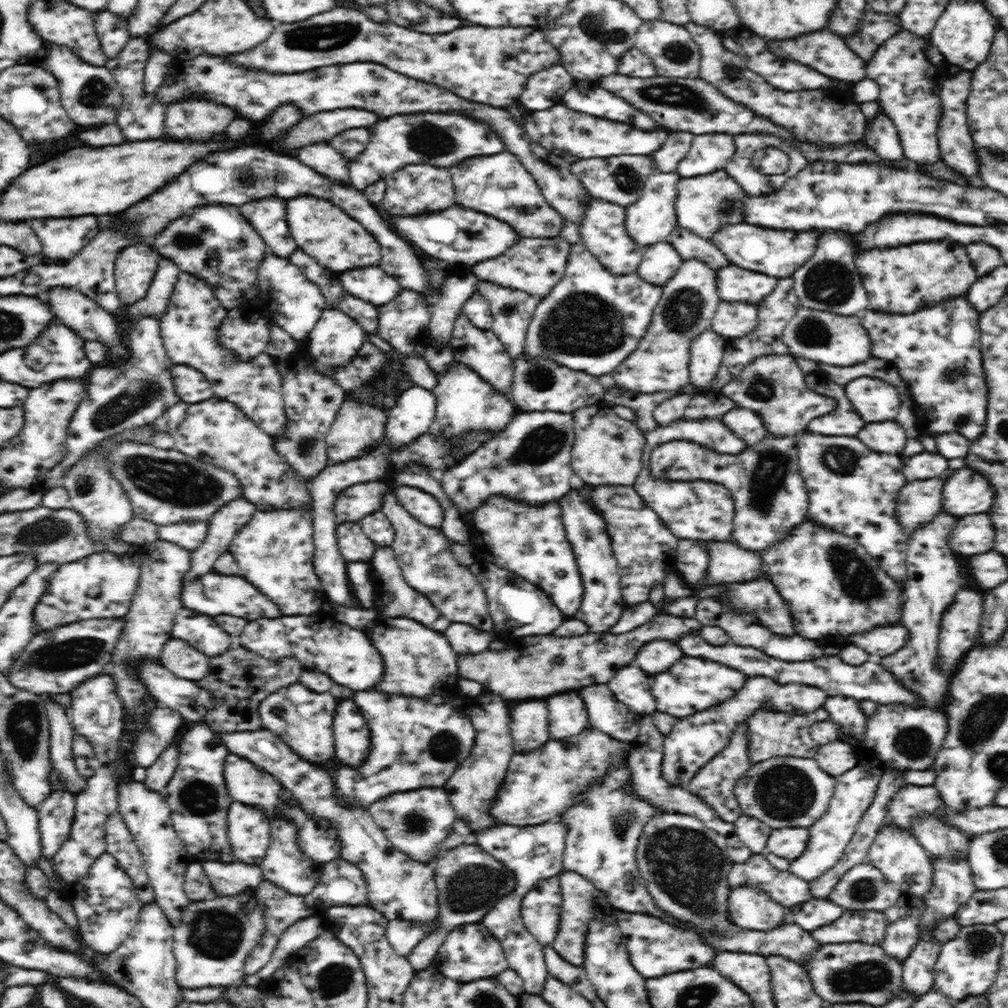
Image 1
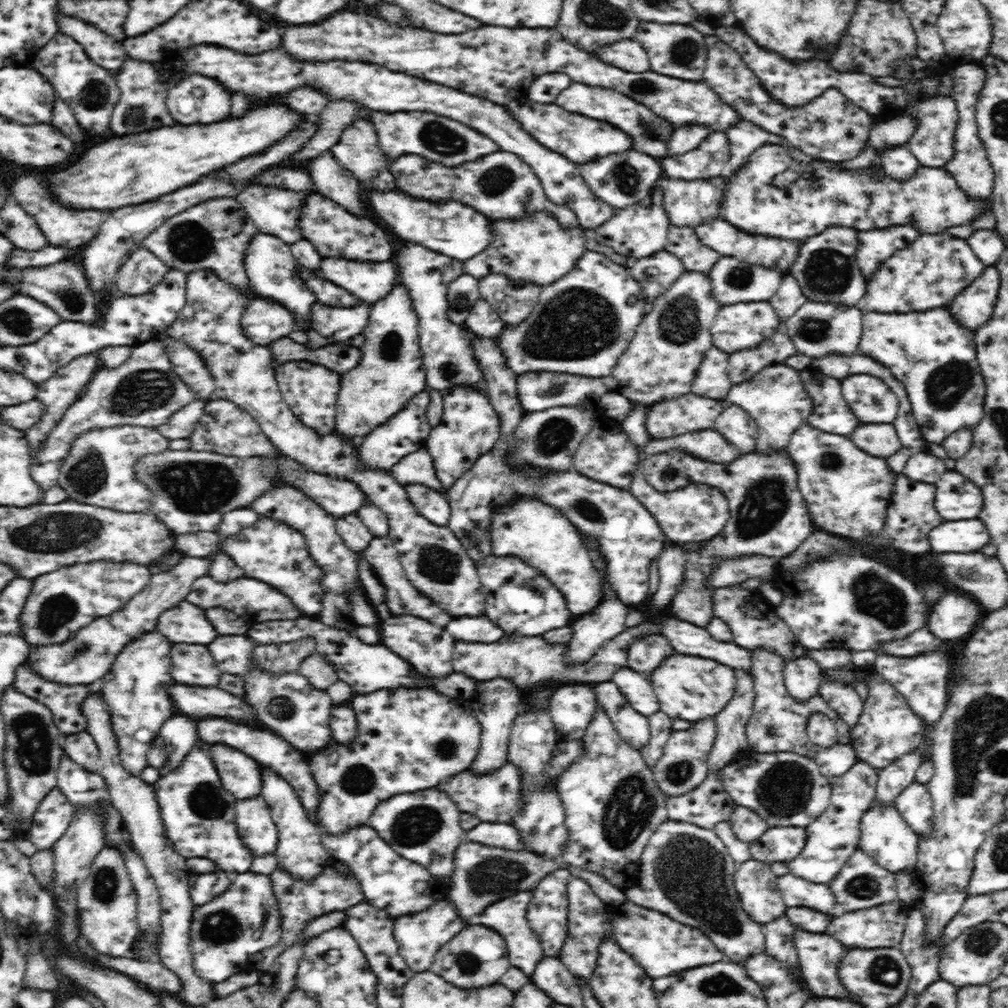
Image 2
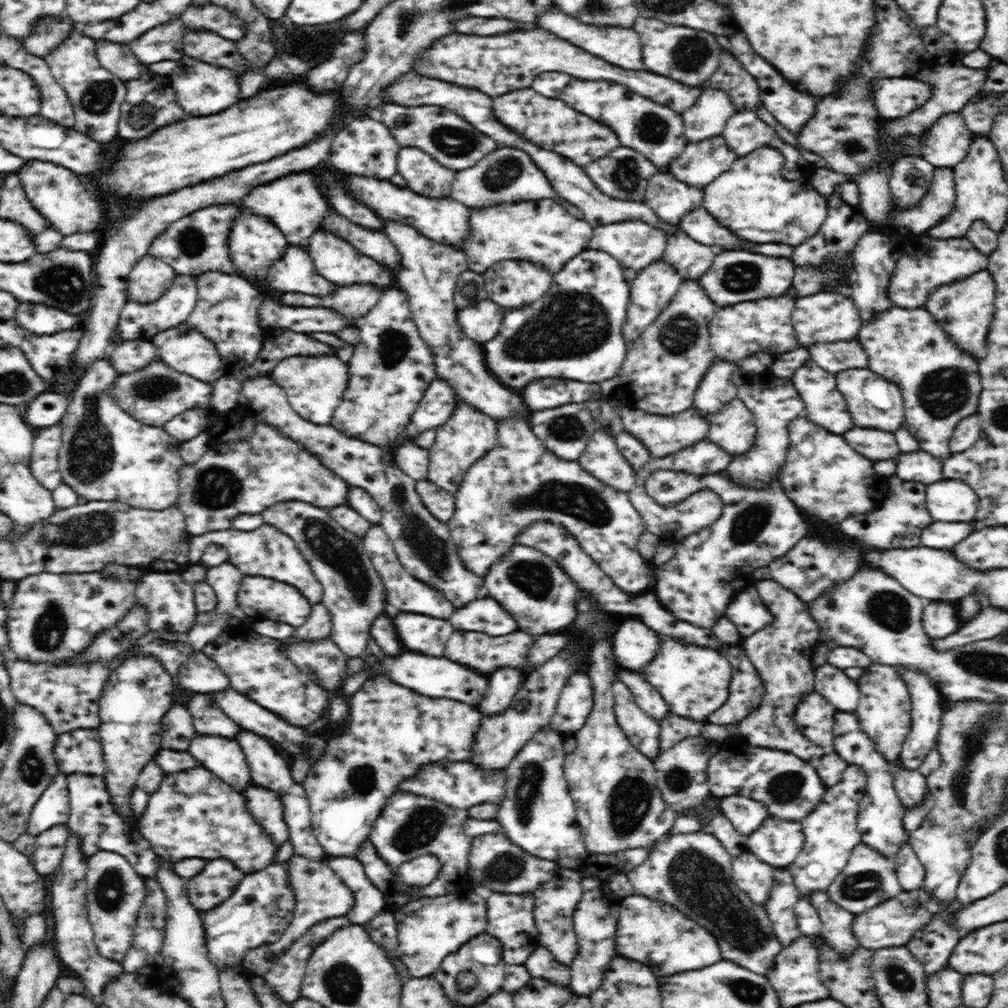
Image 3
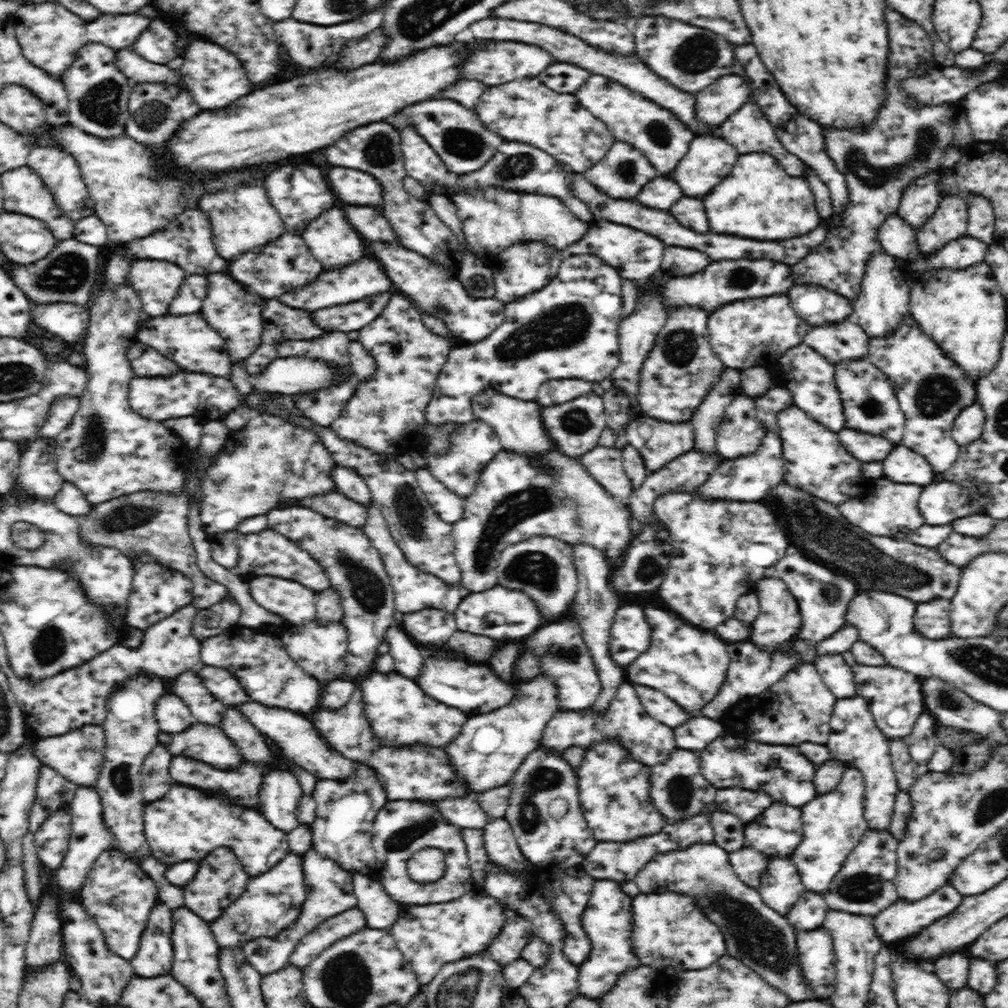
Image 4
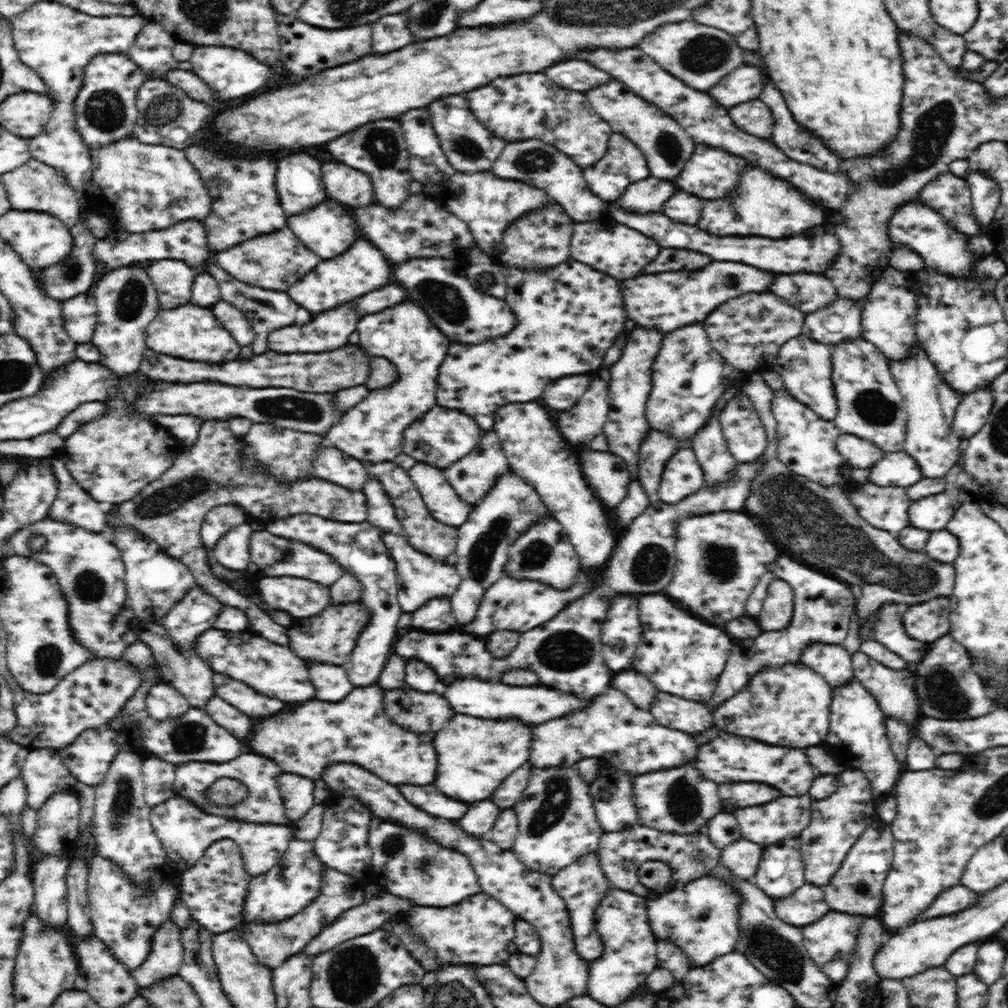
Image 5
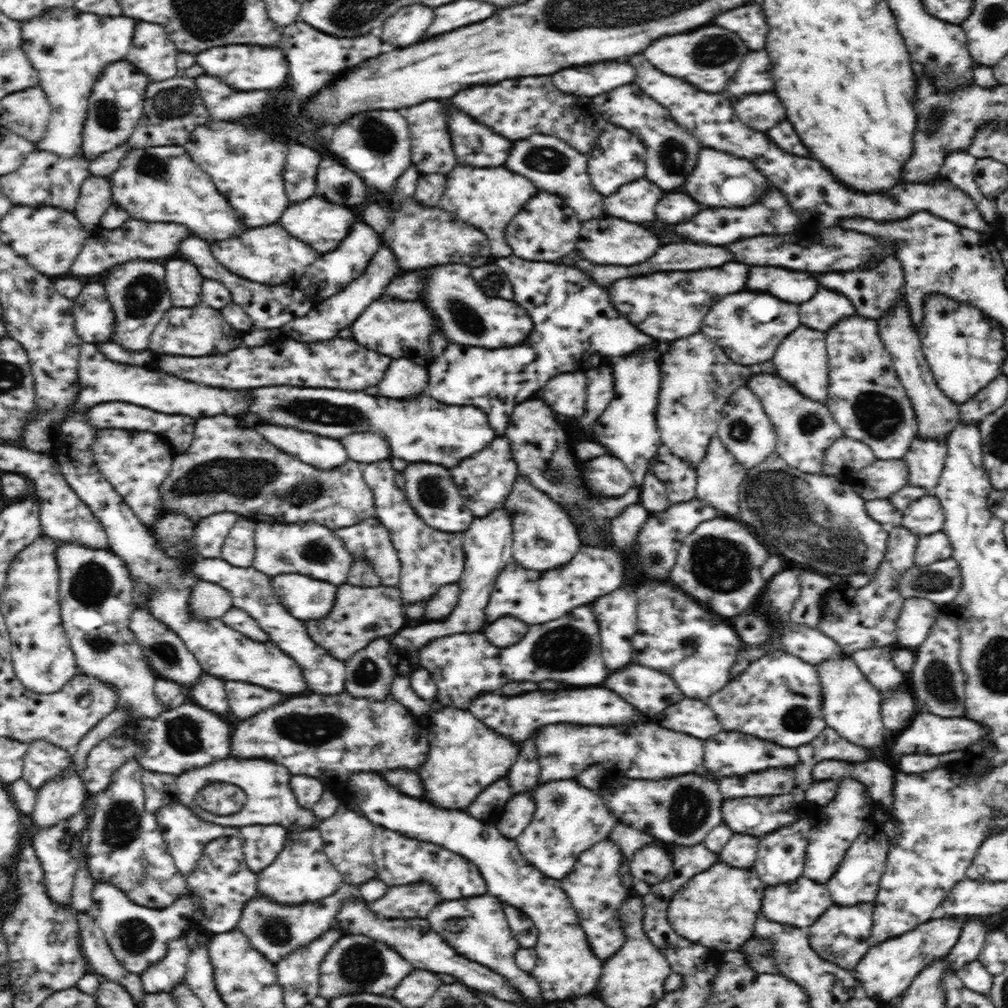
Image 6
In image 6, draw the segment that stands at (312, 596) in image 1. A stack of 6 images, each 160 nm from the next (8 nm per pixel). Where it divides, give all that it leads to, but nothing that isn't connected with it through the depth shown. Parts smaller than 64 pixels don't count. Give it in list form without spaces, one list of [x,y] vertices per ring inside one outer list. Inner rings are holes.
[[[315,522],[296,524],[256,524],[255,555],[252,567],[268,576],[302,574],[323,580],[336,586],[346,583],[346,577],[354,564],[353,556],[346,550],[342,539],[330,529]]]

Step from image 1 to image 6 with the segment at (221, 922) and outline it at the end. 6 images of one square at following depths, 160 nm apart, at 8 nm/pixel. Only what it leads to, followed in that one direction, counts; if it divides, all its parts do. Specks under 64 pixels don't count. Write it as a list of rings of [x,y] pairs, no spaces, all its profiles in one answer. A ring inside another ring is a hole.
[[[320,830],[290,831],[286,845],[270,866],[257,873],[257,896],[278,905],[295,906],[332,896],[344,883],[343,876],[330,862],[323,849]]]

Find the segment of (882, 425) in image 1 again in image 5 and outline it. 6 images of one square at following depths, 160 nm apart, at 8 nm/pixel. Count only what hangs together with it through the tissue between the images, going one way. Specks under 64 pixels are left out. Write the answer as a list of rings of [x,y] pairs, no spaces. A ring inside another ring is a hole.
[[[841,433],[836,442],[838,453],[844,458],[844,464],[854,468],[871,468],[885,452],[878,445],[856,435]]]

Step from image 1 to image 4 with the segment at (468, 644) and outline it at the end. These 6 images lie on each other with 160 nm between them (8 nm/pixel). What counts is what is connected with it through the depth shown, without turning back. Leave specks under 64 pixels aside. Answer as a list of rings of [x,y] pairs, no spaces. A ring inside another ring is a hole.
[[[498,584],[486,592],[466,595],[453,614],[456,616],[456,624],[462,632],[482,634],[482,636],[490,636],[490,638],[522,638],[544,625],[543,616],[529,596],[518,590],[502,588]],[[496,616],[500,616],[504,620],[496,622]]]

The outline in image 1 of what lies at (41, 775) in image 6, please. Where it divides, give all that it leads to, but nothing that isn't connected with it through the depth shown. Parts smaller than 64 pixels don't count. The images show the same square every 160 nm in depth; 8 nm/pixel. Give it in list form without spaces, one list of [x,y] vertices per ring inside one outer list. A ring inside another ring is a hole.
[[[52,791],[36,809],[42,856],[51,860],[69,838],[75,816],[75,795]]]

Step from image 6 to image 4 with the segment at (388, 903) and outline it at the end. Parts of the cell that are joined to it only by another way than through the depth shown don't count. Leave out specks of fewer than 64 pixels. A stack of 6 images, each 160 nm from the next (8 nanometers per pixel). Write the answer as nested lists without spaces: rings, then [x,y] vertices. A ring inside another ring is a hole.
[[[357,907],[331,916],[300,940],[289,956],[288,963],[303,969],[330,945],[366,927],[364,913]]]

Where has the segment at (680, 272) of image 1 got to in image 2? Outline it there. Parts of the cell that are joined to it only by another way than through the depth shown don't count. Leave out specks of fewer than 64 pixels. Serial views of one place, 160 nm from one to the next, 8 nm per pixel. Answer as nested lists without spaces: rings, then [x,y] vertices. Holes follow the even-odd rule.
[[[685,270],[664,294],[650,302],[648,312],[636,328],[628,350],[618,360],[612,372],[612,376],[618,382],[618,392],[632,402],[644,402],[650,406],[690,393],[691,382],[698,367],[706,358],[706,352],[714,346],[710,328],[720,310],[721,305],[713,296],[708,274]]]

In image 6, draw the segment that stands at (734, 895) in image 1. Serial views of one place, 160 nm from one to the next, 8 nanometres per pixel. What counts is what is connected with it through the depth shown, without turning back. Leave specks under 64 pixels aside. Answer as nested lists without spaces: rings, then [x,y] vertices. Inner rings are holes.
[[[735,833],[718,853],[719,860],[734,868],[751,869],[757,857],[759,838]]]

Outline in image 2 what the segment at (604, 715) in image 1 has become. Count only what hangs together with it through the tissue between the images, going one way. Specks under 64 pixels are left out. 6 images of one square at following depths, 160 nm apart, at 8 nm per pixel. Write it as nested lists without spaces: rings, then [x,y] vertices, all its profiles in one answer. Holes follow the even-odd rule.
[[[602,682],[594,688],[595,699],[607,714],[616,732],[633,749],[641,749],[650,740],[650,727],[647,716],[636,712],[620,694],[614,682]]]

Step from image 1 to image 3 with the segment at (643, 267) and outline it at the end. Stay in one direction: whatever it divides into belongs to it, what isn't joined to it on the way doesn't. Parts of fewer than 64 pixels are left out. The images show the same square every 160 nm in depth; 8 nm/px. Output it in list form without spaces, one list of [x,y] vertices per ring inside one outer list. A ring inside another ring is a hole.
[[[662,260],[654,261],[636,273],[636,278],[631,281],[630,305],[624,327],[622,328],[624,342],[632,342],[632,340],[638,338],[660,316],[662,310],[670,304],[670,300],[678,292],[682,281],[683,278],[676,272],[676,269]]]

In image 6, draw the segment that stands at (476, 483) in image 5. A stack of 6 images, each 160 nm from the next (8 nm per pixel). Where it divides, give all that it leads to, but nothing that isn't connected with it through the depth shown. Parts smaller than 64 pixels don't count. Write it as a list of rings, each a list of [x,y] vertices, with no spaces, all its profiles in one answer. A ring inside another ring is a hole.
[[[502,436],[494,439],[480,452],[449,468],[458,492],[461,493],[465,505],[475,517],[483,517],[494,509],[504,507],[508,495],[512,492],[514,482],[520,477],[517,473],[517,464],[511,456],[511,444]]]

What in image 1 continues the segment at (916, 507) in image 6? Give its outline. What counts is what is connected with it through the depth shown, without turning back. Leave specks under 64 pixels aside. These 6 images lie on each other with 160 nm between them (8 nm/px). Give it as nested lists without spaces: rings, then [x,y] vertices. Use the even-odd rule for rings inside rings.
[[[964,466],[944,482],[942,510],[956,518],[987,513],[996,498],[996,491],[982,473]]]

